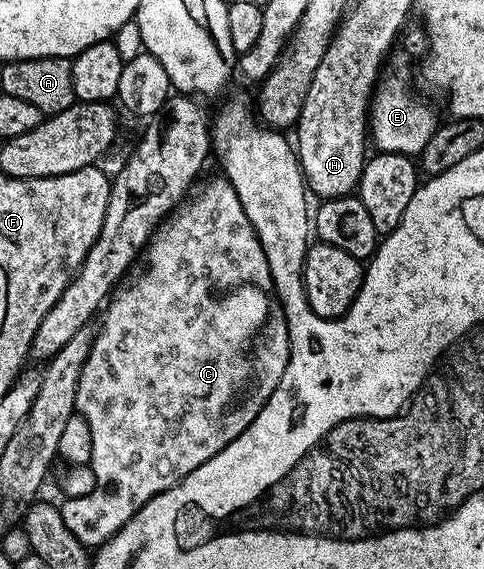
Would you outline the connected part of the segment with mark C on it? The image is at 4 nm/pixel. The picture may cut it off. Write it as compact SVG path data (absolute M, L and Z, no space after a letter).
M225 177L212 180L195 199L187 198L159 226L148 244L145 255L150 268L135 283L127 282L121 289L115 290L112 298L105 304L100 315L102 328L97 328L94 344L80 373L80 385L76 389L77 414L82 415L84 421L88 421L88 429L92 429L90 461L97 487L87 496L67 498L64 502L66 504L61 504L60 510L64 517L64 525L68 525L68 533L72 533L72 537L76 537L76 541L83 543L87 549L97 549L103 543L107 543L152 497L188 477L192 469L204 465L204 461L216 457L218 451L222 451L236 437L240 437L240 433L244 433L244 429L252 425L255 417L267 410L276 385L280 385L280 377L284 377L284 369L290 356L290 334L286 331L286 314L282 312L282 306L274 296L274 286L268 273L264 249L244 213L244 205L240 205L240 197L236 197L236 189L232 189Z

